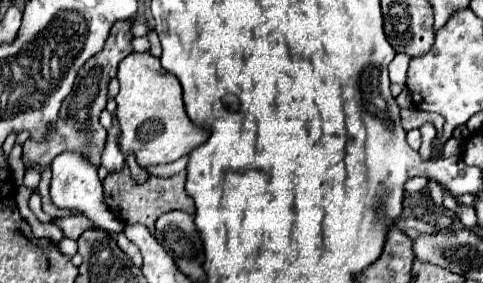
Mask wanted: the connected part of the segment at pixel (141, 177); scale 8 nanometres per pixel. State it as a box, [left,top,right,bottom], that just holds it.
[126,157,150,183]

